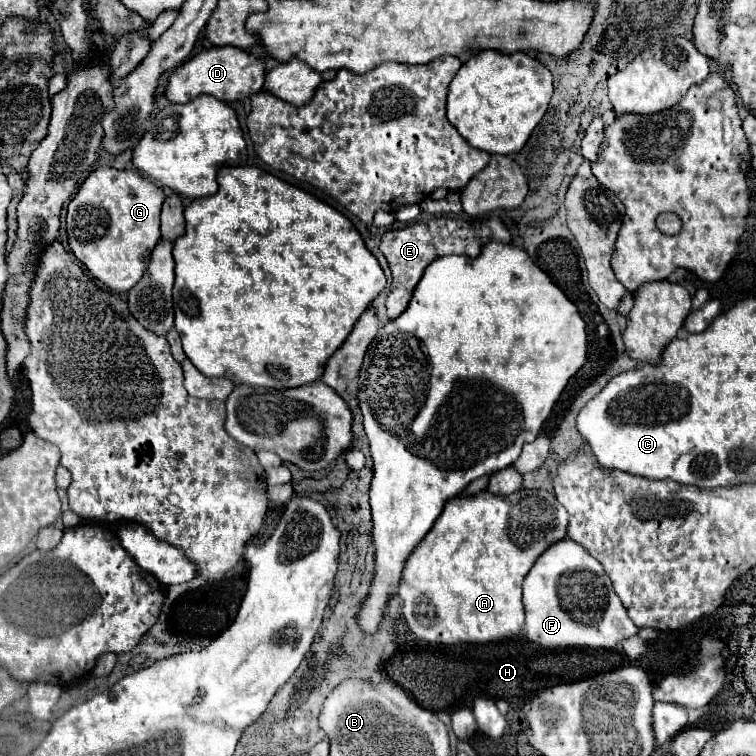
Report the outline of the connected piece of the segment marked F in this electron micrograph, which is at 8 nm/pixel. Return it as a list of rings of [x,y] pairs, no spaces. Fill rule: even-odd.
[[[570,538],[554,542],[538,556],[538,560],[534,562],[534,566],[523,580],[522,589],[526,616],[525,636],[530,642],[542,648],[568,648],[568,646],[618,648],[622,638],[638,634],[638,626],[628,618],[602,564]],[[574,584],[586,596],[586,602],[582,600],[580,594],[576,594],[576,598],[570,596],[570,592],[574,592],[570,590],[574,588]]]

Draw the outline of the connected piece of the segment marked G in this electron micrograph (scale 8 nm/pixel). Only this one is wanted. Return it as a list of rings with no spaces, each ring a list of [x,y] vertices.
[[[98,166],[68,206],[68,242],[74,256],[110,292],[128,292],[144,274],[150,252],[160,242],[164,190],[140,172]]]

